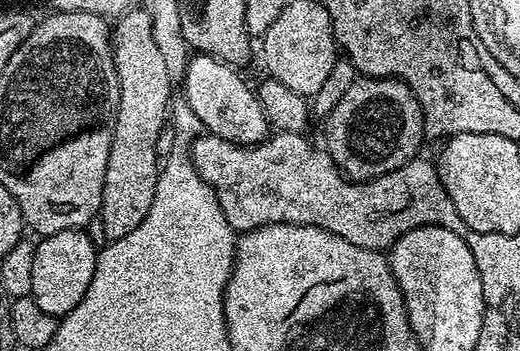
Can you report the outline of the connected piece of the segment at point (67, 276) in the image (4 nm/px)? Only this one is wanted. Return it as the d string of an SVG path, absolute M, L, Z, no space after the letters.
M84 229L59 231L53 235L43 236L36 243L34 253L34 285L31 299L38 309L57 317L63 317L86 297L86 289L90 289L90 277L94 277L94 265L98 254L97 244L92 244L89 232Z

